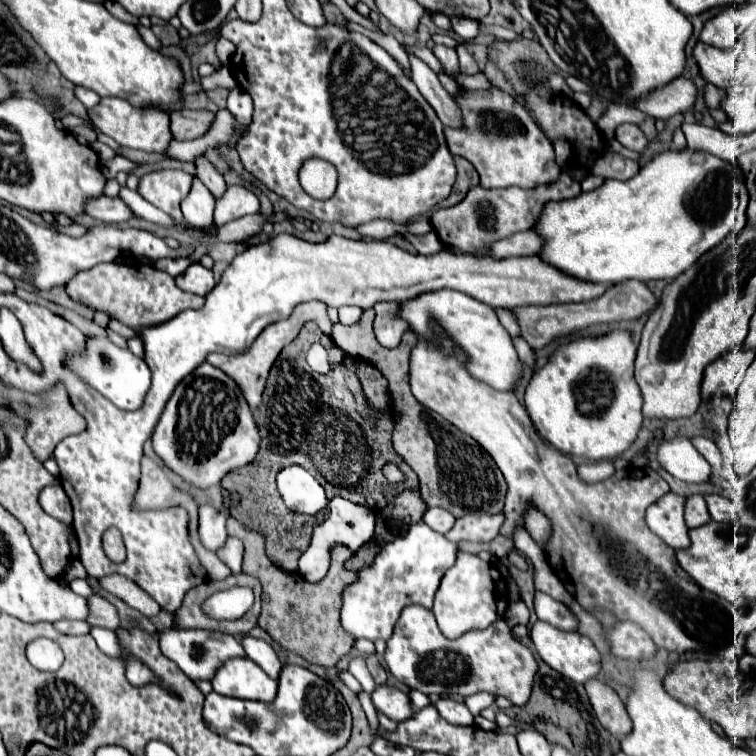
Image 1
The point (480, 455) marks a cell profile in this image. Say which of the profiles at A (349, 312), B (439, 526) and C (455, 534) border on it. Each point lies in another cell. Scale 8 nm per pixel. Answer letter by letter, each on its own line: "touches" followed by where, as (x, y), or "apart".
A: touches (357, 320)
B: touches (443, 509)
C: touches (479, 511)

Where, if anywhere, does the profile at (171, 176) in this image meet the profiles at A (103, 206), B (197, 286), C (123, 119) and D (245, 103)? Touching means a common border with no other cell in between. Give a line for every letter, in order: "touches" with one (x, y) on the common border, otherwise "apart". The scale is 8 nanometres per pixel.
A: apart
B: apart
C: apart
D: apart

